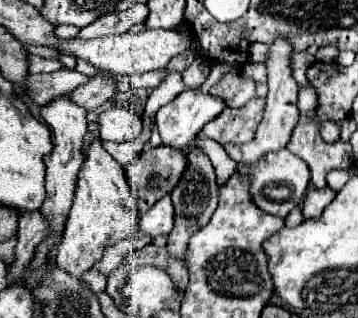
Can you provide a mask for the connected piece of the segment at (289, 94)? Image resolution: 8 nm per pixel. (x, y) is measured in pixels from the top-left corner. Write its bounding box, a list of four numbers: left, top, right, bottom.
[224,40,298,166]

